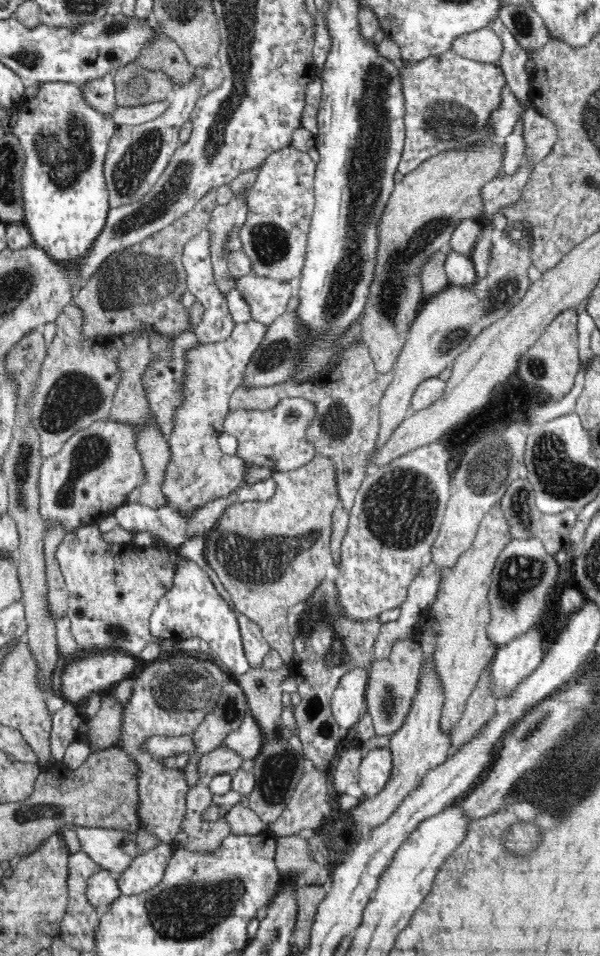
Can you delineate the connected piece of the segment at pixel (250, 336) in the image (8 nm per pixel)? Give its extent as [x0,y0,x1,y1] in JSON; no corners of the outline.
[162,320,267,513]

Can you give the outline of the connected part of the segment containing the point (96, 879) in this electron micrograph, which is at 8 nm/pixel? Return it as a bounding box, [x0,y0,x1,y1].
[86,869,122,910]

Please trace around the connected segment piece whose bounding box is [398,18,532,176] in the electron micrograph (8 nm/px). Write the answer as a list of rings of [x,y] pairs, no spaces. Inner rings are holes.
[[[499,18],[492,22],[491,29],[502,39],[502,56],[499,64],[484,64],[464,58],[452,50],[428,56],[418,62],[404,61],[398,67],[404,91],[404,125],[406,140],[400,154],[398,174],[404,176],[424,160],[444,151],[475,145],[478,141],[496,141],[487,120],[494,109],[501,105],[501,90],[508,85],[516,100],[524,104],[525,110],[532,108],[528,101],[530,83],[525,64],[527,52],[509,33]]]

